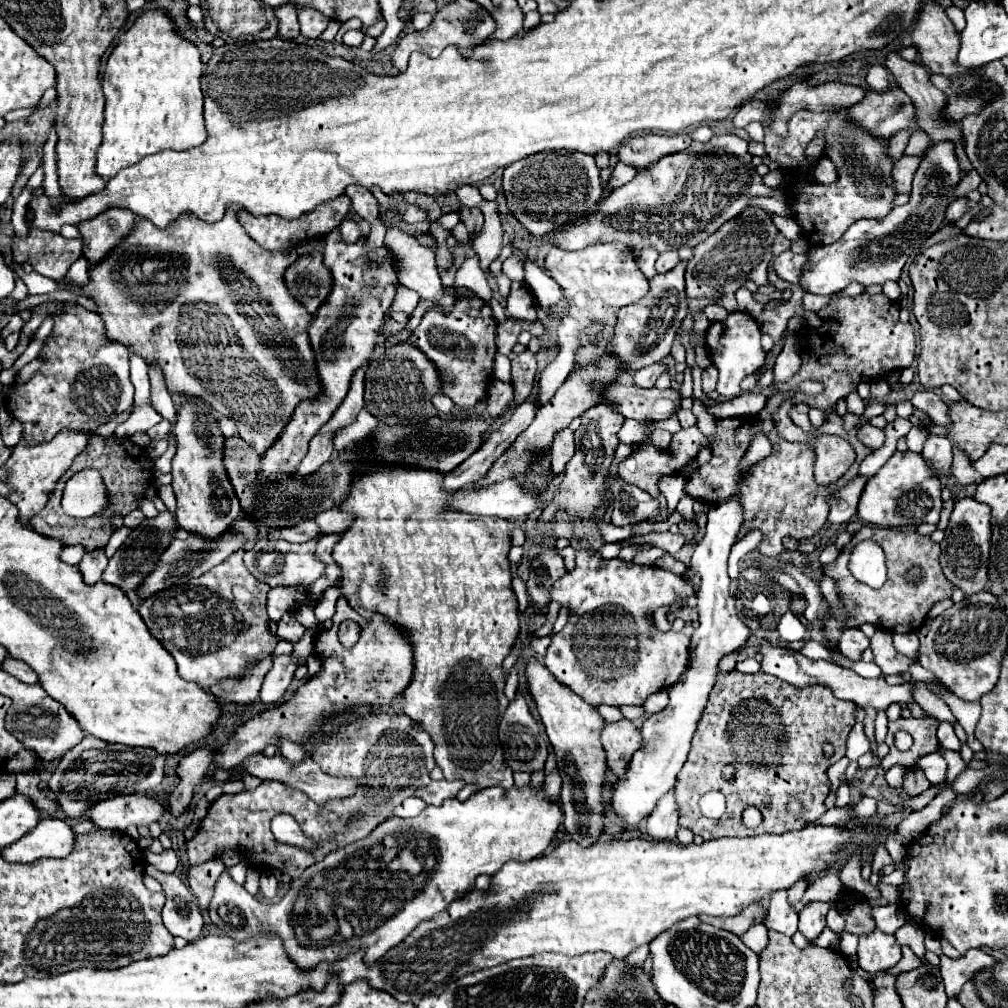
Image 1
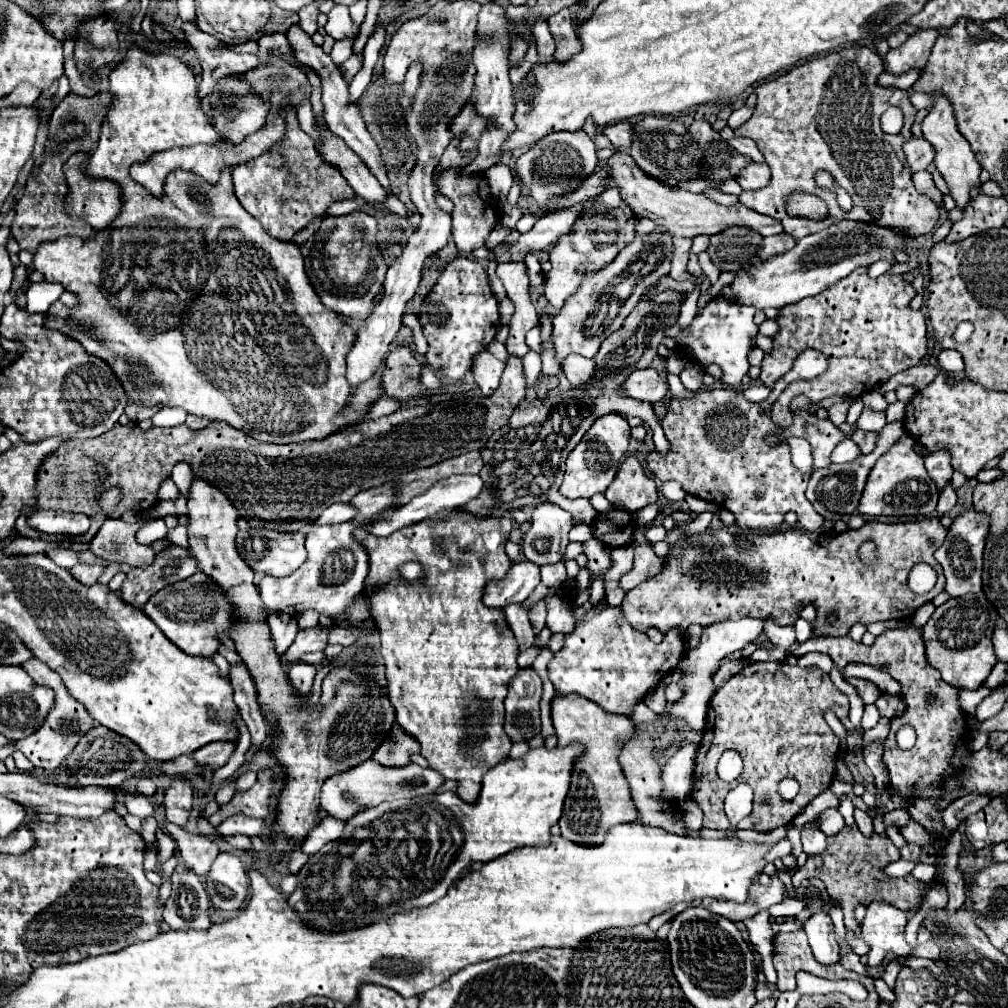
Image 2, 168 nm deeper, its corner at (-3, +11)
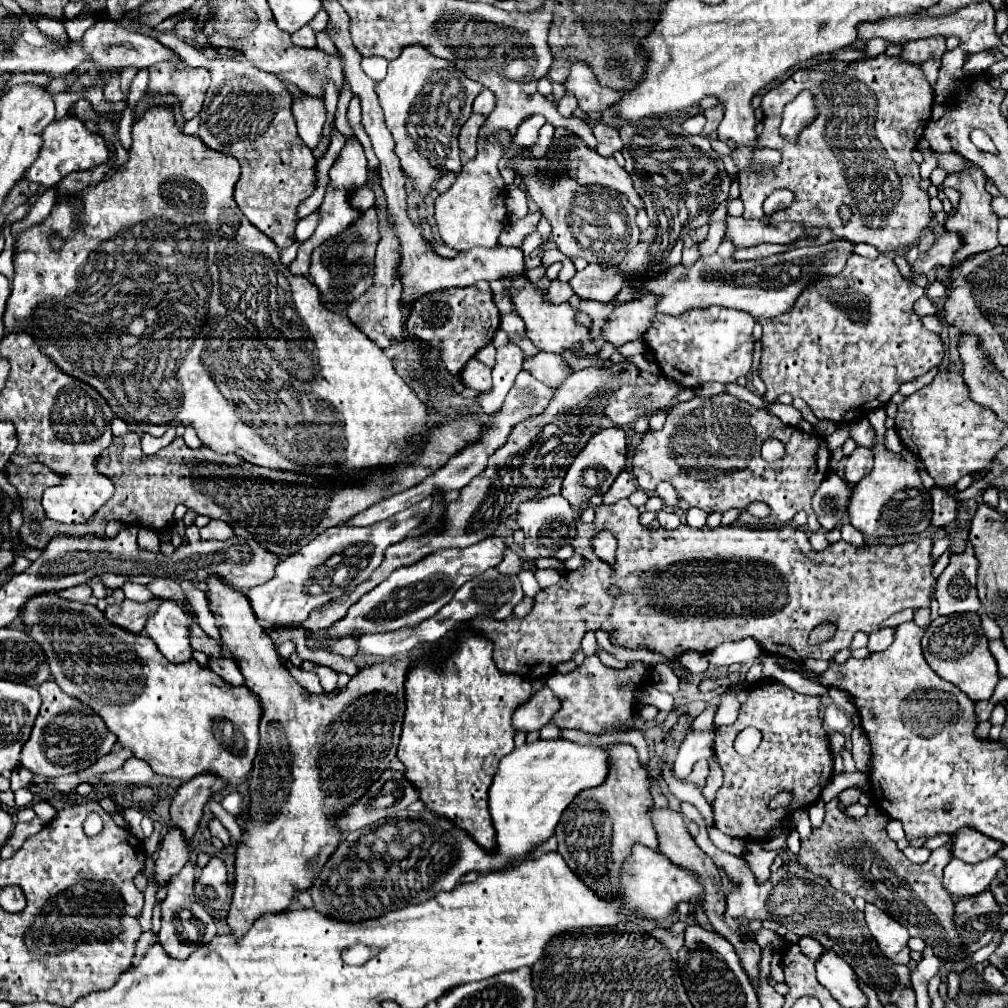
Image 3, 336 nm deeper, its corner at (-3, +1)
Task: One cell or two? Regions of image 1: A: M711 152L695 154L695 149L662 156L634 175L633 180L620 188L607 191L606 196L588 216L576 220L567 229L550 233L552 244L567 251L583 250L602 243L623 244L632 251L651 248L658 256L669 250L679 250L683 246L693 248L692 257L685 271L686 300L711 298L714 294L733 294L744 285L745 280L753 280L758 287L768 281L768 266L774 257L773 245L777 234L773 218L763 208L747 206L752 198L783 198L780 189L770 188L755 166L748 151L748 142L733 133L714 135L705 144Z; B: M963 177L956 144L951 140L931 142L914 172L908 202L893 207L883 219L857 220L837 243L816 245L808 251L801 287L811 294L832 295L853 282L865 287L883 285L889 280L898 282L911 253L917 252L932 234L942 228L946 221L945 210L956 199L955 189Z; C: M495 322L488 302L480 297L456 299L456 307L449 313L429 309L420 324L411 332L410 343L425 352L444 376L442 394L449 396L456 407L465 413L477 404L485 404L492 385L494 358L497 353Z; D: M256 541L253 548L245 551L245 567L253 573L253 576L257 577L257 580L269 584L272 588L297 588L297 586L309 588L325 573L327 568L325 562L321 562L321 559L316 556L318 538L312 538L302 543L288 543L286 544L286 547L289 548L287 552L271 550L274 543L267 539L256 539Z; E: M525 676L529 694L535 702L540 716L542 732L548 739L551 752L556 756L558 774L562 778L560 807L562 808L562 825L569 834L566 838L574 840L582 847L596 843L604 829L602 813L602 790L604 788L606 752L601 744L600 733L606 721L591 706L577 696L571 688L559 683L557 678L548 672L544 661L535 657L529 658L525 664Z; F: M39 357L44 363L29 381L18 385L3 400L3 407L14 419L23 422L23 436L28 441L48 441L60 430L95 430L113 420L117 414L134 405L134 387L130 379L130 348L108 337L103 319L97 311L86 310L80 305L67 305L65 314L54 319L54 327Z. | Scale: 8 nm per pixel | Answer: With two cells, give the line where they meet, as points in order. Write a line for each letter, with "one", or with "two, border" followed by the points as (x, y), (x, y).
A: two, border (747, 206), (739, 214), (722, 223), (693, 248)
B: one
C: one
D: one
E: one
F: one

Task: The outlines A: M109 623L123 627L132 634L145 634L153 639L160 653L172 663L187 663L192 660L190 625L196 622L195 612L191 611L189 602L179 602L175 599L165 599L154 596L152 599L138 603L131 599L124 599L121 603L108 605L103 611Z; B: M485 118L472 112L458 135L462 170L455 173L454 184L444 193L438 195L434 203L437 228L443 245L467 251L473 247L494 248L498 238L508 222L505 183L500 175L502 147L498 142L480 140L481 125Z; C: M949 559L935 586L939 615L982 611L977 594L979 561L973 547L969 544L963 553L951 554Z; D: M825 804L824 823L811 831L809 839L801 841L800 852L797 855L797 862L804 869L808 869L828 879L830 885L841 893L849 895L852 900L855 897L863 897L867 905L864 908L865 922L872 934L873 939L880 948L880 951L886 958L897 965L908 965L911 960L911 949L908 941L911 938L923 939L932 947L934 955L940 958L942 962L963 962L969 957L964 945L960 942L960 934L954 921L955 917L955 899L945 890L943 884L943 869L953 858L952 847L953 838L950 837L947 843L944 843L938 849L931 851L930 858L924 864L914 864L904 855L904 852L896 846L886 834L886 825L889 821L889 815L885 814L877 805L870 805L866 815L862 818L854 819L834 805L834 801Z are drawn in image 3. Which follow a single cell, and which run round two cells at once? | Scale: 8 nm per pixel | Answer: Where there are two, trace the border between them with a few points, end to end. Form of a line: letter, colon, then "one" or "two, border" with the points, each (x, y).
A: two, border (162, 599), (147, 619), (142, 632)
B: two, border (480, 140), (476, 145), (476, 153), (464, 164)
C: one
D: two, border (867, 904), (869, 902), (875, 904), (886, 912), (899, 922), (911, 937)

